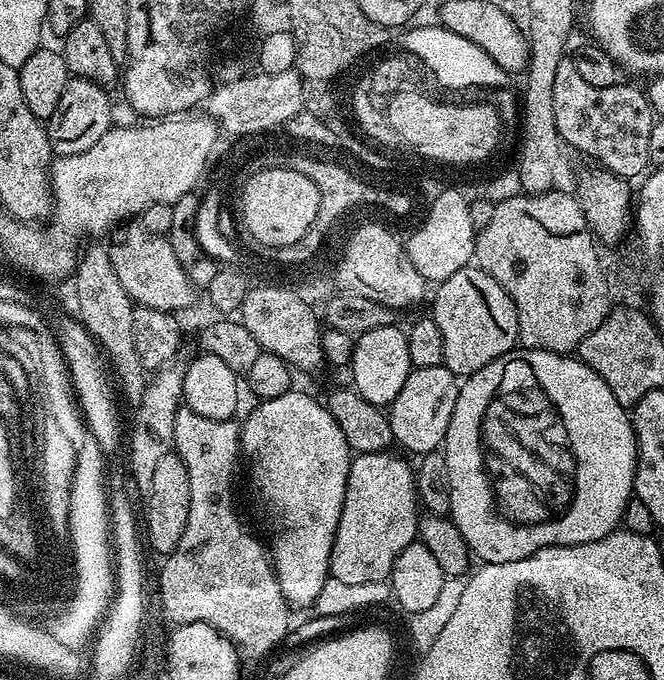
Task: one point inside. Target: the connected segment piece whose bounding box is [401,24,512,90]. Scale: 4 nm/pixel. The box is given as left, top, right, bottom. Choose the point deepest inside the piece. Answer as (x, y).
(456, 62)

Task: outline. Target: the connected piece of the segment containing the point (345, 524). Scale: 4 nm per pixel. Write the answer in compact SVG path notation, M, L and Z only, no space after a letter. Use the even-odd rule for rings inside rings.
M391 451L378 453L362 452L352 461L350 474L346 482L346 498L342 506L342 518L338 522L338 530L336 531L334 546L332 547L332 567L330 569L330 576L334 579L341 582L348 582L351 585L361 585L364 582L387 581L392 575L392 567L398 558L398 554L402 554L402 550L406 550L406 546L410 546L417 539L418 513L416 514L416 508L418 509L418 497L416 495L416 474L413 465L411 463L408 465L407 462L403 460L403 458L405 459L403 455L400 455L401 457L392 455L393 453Z

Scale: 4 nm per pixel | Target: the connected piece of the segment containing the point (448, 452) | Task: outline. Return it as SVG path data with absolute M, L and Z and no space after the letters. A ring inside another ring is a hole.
M520 346L511 352L502 354L502 358L482 366L482 370L467 377L460 384L458 402L454 402L454 414L450 414L450 426L444 435L442 451L448 467L448 485L452 491L450 519L461 532L471 555L477 561L486 564L518 562L522 558L533 556L535 552L543 548L598 542L621 527L626 506L634 496L636 434L632 431L629 413L618 402L618 398L610 394L610 386L606 386L606 382L602 382L602 378L598 378L598 374L594 374L590 366L586 366L572 354L547 352ZM492 488L496 491L496 500L500 503L500 508L492 508Z

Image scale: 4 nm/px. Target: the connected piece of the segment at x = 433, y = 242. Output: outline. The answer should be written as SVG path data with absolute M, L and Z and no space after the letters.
M445 187L432 201L428 224L411 229L412 237L406 240L406 251L410 262L414 262L414 270L422 274L424 281L445 280L473 263L478 229L471 221L469 203L469 197L464 197L458 189Z

